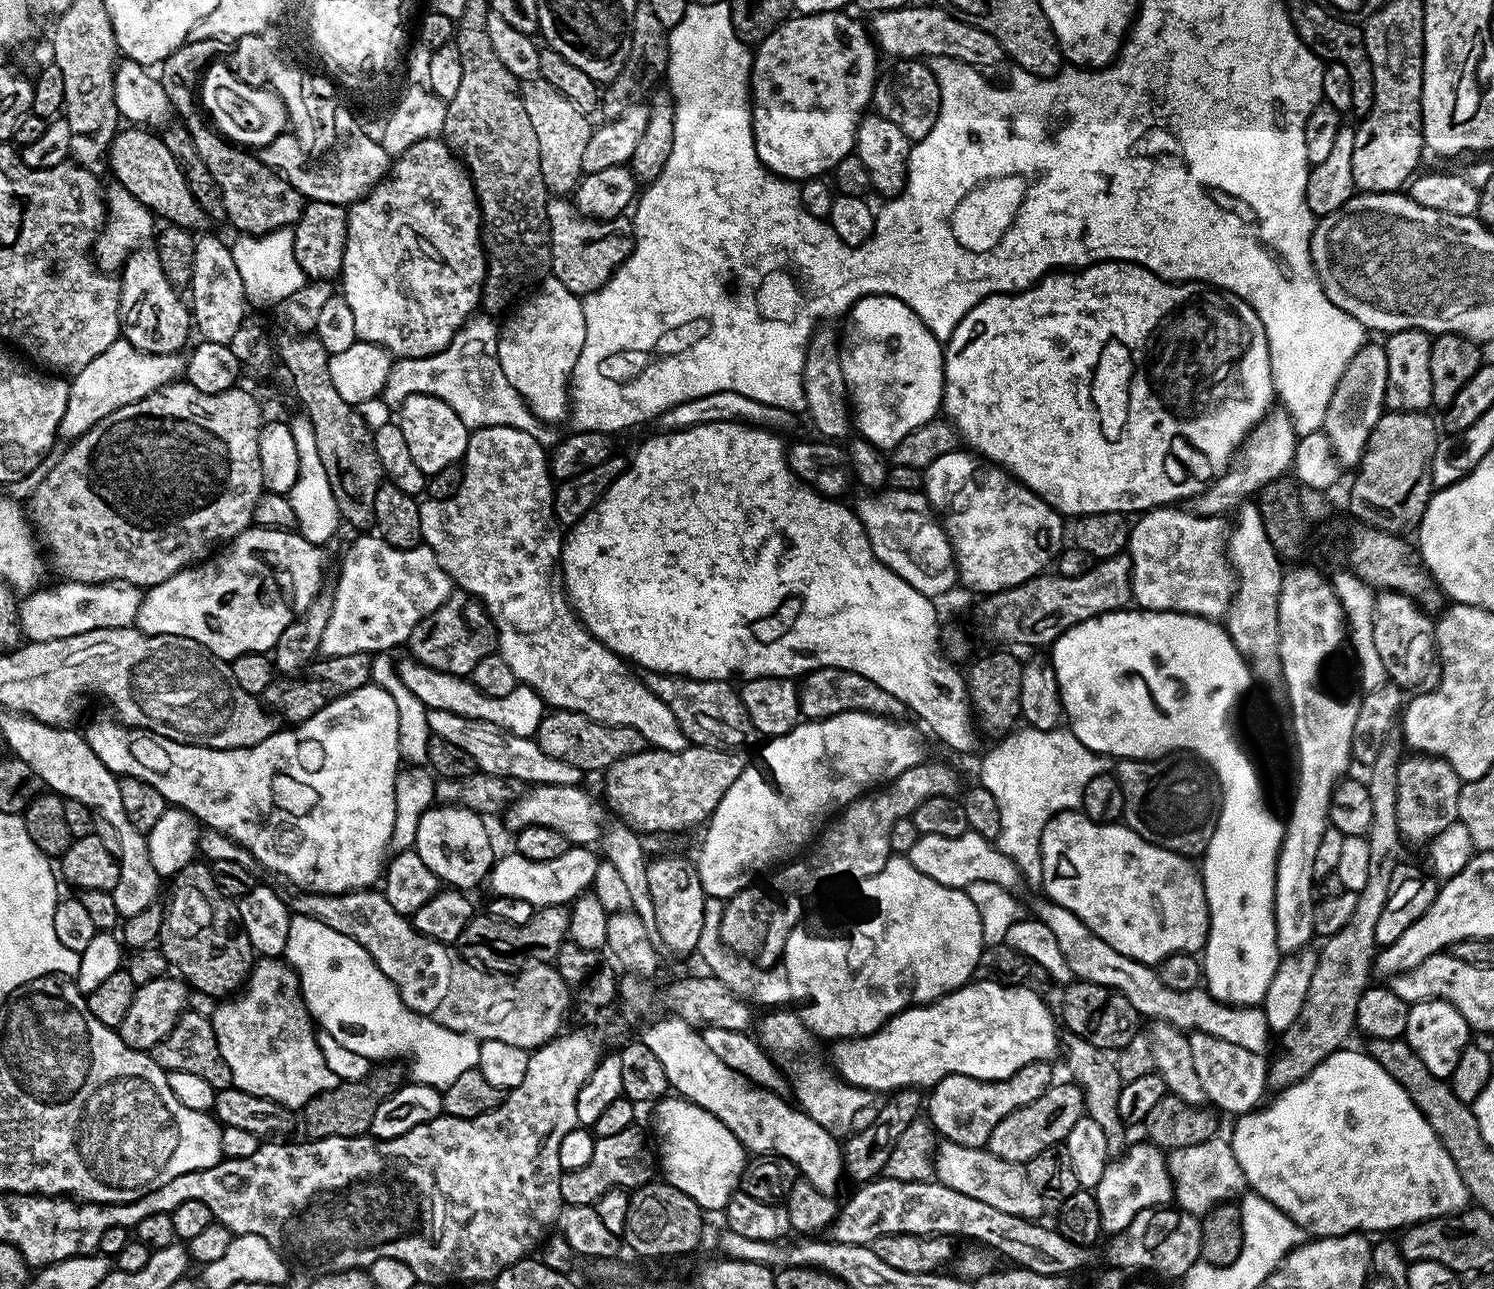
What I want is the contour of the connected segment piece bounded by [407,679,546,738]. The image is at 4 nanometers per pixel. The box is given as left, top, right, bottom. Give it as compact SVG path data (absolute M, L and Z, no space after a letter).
M420 680L407 681L410 691L417 696L428 710L450 710L450 714L462 714L462 718L478 718L482 722L490 722L498 726L503 732L512 732L516 736L535 737L542 718L546 715L546 703L535 689L527 686L517 686L513 692L506 694L506 698L490 698L481 692L467 690L464 692L463 683L444 682L435 684L428 680L423 684Z

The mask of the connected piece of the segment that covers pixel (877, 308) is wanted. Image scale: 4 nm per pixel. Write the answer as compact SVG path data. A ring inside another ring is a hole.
M864 296L853 306L852 311L847 313L846 321L847 320L848 325L845 326L844 332L842 328L840 361L842 362L842 374L846 378L846 386L848 387L850 408L854 413L855 431L859 433L863 439L874 442L874 446L891 450L896 447L898 442L902 442L902 438L906 438L912 430L918 430L918 426L937 419L944 399L944 349L941 341L936 340L932 331L920 321L918 314L914 314L914 310L910 310L910 306L906 306L906 302L902 302L893 296Z

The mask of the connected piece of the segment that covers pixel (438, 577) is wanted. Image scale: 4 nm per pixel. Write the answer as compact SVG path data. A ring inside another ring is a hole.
M360 534L348 548L344 561L340 564L340 577L336 580L332 598L330 622L326 622L326 631L322 634L320 656L338 656L369 652L377 654L396 650L396 647L407 645L414 626L422 617L430 615L442 602L446 602L454 591L452 580L442 570L434 550L427 546L402 550L390 546L378 534Z

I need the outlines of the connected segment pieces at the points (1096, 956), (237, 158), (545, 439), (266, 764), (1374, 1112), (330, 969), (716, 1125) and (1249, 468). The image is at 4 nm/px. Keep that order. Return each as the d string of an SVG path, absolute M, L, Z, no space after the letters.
M1040 898L1036 904L1035 919L1050 926L1054 938L1058 938L1058 946L1062 950L1062 958L1066 958L1066 966L1070 966L1073 977L1089 980L1107 988L1118 990L1138 1010L1141 1017L1153 1020L1164 1020L1185 1033L1205 1032L1214 1039L1225 1039L1248 1050L1267 1053L1270 1029L1264 1017L1264 1009L1260 1006L1233 1006L1216 1000L1203 987L1194 990L1170 990L1166 982L1162 982L1159 971L1155 967L1138 962L1134 958L1126 958L1126 954L1118 954L1105 940L1089 928L1070 910L1052 903L1047 898Z
M189 40L160 63L158 79L166 92L166 97L169 98L171 111L176 116L180 115L188 123L185 124L186 130L192 135L192 141L198 150L198 158L206 162L206 170L214 174L214 182L218 182L222 190L227 223L232 223L237 228L235 230L237 233L265 236L267 232L273 232L279 228L292 228L300 219L306 197L279 171L264 165L256 154L237 146L221 135L198 111L198 85L201 83L202 73L209 64L220 58L216 56L222 55L225 51L224 56L229 48L229 41L226 40Z
M473 315L463 328L456 331L456 337L441 352L413 360L397 359L390 370L390 378L386 380L382 399L391 410L399 410L410 394L430 394L434 398L442 398L442 402L446 402L470 430L486 426L510 426L529 432L545 446L551 445L553 429L532 414L520 416L522 399L518 390L506 380L498 360L490 358L488 323L487 315Z
M369 682L352 693L346 693L322 710L318 710L318 714L314 714L314 718L310 718L306 723L285 727L285 732L284 729L277 730L270 738L258 742L258 746L249 748L203 748L197 744L183 744L165 736L145 732L142 728L129 728L126 724L112 720L100 720L97 724L90 725L88 732L86 731L90 750L94 750L98 758L102 758L102 762L111 772L115 772L120 778L133 776L154 786L154 790L158 790L158 794L162 794L162 798L169 805L191 812L205 829L222 832L237 844L241 844L256 859L261 869L265 868L266 871L289 880L296 890L325 892L337 896L340 892L371 889L375 885L372 883L381 879L386 867L386 857L390 852L392 831L396 825L396 773L401 771L402 759L399 754L398 708L387 690L380 688L376 683Z
M1341 1050L1330 1054L1309 1076L1302 1078L1294 1086L1275 1093L1271 1097L1272 1101L1268 1100L1263 1106L1241 1115L1235 1121L1237 1124L1232 1128L1230 1143L1234 1150L1234 1158L1238 1158L1238 1166L1242 1166L1245 1185L1262 1198L1266 1198L1266 1202L1278 1206L1278 1210L1282 1210L1282 1214L1289 1216L1312 1238L1345 1236L1351 1232L1388 1234L1391 1233L1388 1232L1391 1228L1403 1230L1409 1224L1421 1224L1424 1220L1433 1220L1439 1216L1450 1216L1454 1212L1464 1211L1470 1204L1466 1186L1462 1182L1450 1154L1442 1146L1442 1142L1436 1137L1434 1130L1430 1130L1430 1126L1426 1122L1426 1118L1422 1118L1418 1106L1414 1106L1414 1102L1406 1094L1406 1090L1402 1090L1400 1083L1394 1078L1390 1078L1390 1074L1386 1074L1386 1070L1382 1066L1378 1066L1378 1062L1374 1062L1374 1058L1368 1055L1367 1051L1348 1051Z
M293 915L282 956L300 980L300 993L313 1021L323 1031L329 1032L334 1042L346 1046L346 1050L354 1050L373 1062L392 1062L397 1058L409 1060L406 1068L411 1079L439 1090L451 1086L461 1074L466 1074L466 1070L477 1067L480 1041L468 1032L455 1032L407 1008L390 978L378 970L374 958L370 958L368 951L358 946L354 938L338 934L338 930L330 930L330 926L322 926L322 922L309 916Z
M675 1094L659 1101L654 1111L663 1179L682 1190L682 1194L690 1194L705 1213L719 1213L728 1205L732 1193L739 1189L746 1163L744 1145L717 1116Z
M1269 411L1268 415L1248 433L1247 440L1236 449L1227 472L1213 480L1190 501L1190 511L1196 516L1223 517L1224 512L1231 513L1242 502L1255 497L1260 488L1271 480L1283 477L1291 469L1296 453L1298 433L1292 424L1292 417L1287 411Z

